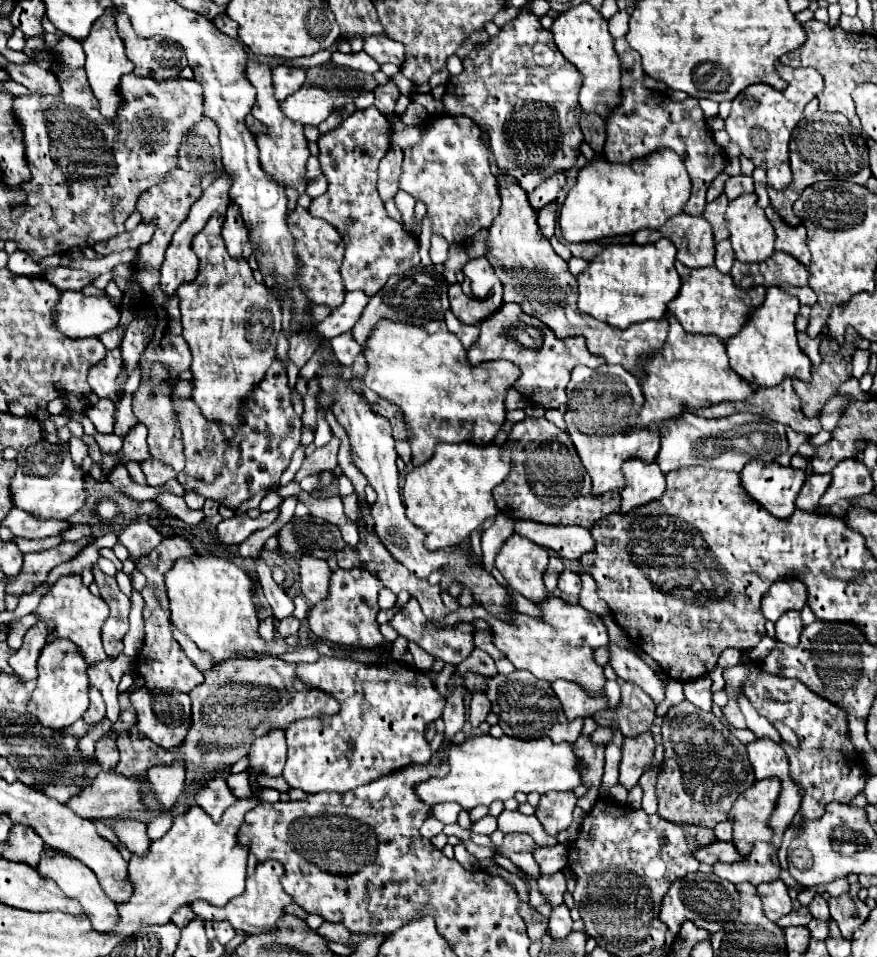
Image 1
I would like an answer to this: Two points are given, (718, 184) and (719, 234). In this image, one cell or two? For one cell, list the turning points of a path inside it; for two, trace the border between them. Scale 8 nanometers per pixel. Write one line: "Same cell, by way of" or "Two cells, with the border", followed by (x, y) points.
Two cells, with the border (707, 203), (713, 202), (714, 200), (716, 200), (718, 196), (721, 196), (723, 193)

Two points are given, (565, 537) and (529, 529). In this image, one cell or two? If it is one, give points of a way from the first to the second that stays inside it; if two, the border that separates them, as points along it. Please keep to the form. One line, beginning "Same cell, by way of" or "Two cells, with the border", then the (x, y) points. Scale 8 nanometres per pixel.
Same cell, by way of (546, 536)

